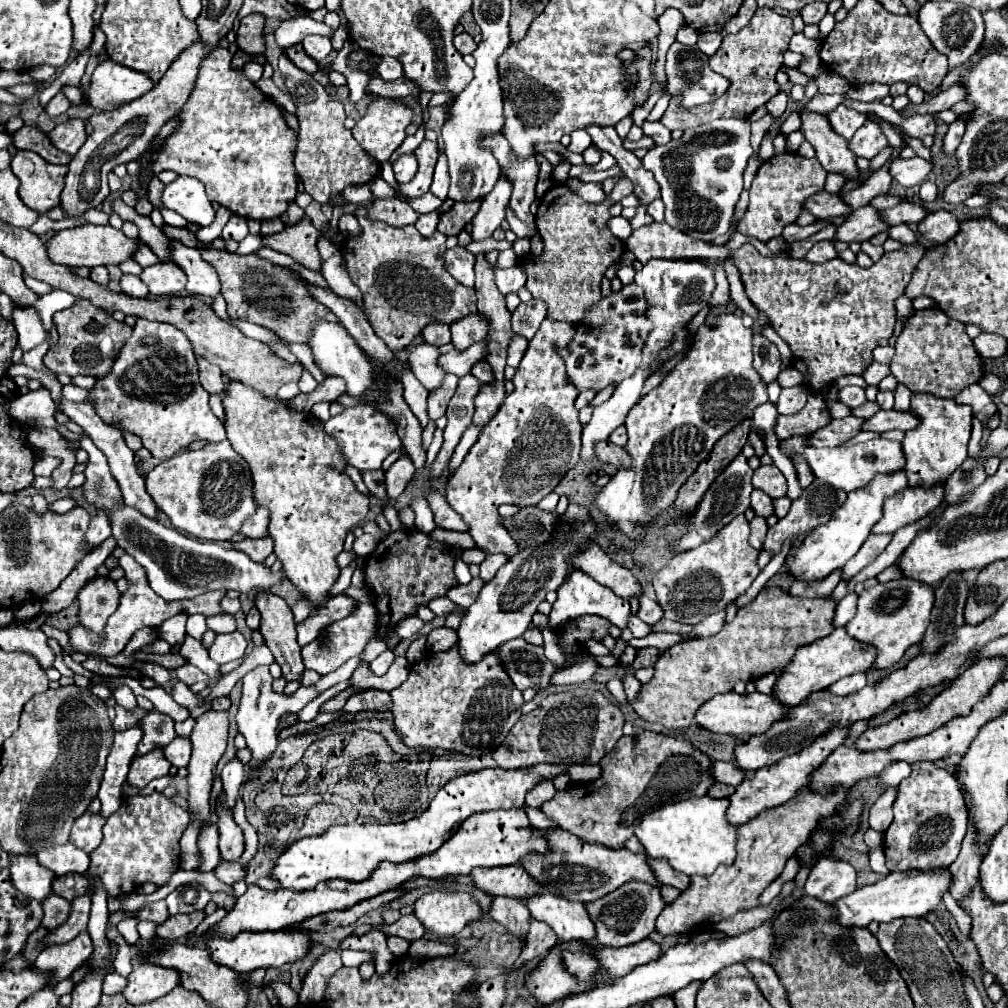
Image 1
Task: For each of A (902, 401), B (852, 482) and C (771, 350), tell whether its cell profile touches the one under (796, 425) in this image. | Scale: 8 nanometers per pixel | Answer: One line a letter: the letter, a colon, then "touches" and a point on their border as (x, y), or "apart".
A: apart
B: touches (794, 435)
C: apart

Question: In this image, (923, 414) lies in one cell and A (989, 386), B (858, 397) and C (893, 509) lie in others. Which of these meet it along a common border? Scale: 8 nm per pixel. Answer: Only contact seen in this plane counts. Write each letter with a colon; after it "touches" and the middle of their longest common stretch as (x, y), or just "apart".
A: apart
B: apart
C: touches (925, 487)

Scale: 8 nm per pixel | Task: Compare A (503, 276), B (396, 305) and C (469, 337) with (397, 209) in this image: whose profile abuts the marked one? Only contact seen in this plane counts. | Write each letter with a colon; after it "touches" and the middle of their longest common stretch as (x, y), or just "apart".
A: apart
B: touches (384, 222)
C: apart

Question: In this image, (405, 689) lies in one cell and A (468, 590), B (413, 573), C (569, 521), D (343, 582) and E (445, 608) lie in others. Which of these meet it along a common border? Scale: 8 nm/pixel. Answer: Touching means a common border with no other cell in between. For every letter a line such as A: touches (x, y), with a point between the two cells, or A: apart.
A: apart
B: apart
C: touches (471, 663)
D: apart
E: apart

